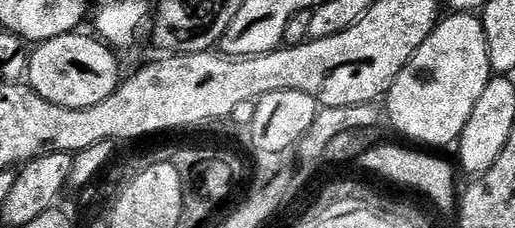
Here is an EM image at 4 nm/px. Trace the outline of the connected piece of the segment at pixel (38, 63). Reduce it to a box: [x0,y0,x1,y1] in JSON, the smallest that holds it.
[26,33,121,108]

